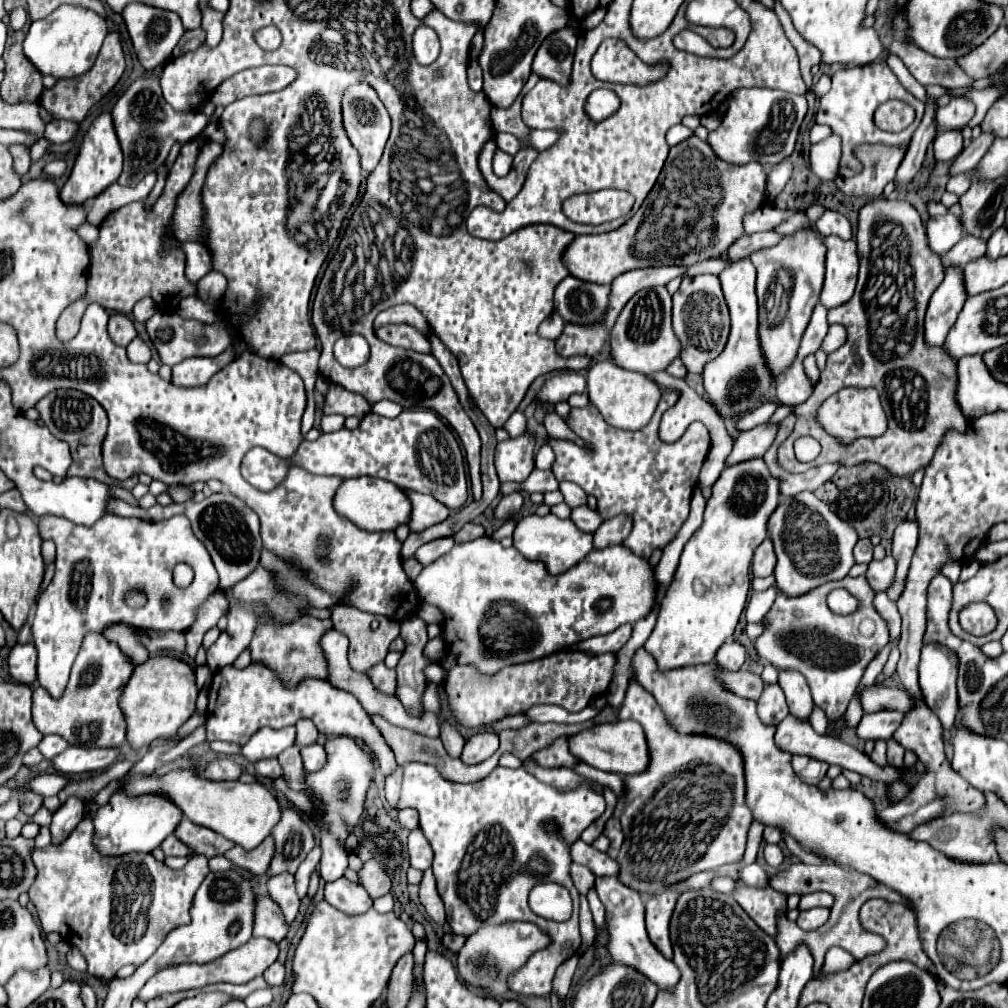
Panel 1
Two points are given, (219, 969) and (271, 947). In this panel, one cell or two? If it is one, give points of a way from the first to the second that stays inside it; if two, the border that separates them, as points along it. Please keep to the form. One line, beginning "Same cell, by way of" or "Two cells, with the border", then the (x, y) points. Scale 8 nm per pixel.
Same cell, by way of (247, 960)

